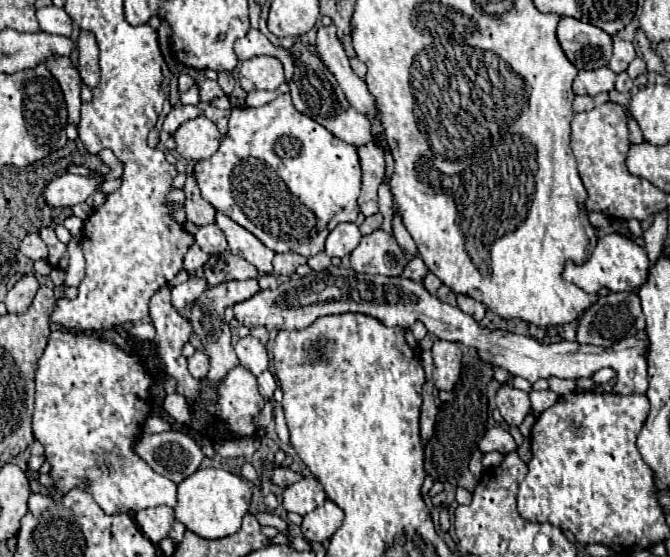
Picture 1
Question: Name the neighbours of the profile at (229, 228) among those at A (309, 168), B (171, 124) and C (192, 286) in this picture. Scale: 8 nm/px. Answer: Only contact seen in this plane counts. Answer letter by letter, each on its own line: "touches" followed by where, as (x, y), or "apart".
A: touches (247, 230)
B: apart
C: apart

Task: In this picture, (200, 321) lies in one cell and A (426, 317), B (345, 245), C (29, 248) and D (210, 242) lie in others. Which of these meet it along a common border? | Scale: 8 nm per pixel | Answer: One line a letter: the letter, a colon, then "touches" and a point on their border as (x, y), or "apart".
A: touches (246, 299)
B: apart
C: apart
D: apart

